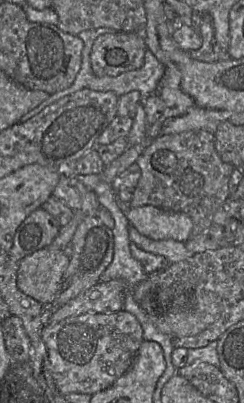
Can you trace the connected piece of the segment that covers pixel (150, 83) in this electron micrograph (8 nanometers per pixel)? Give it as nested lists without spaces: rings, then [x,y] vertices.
[[[106,27],[80,32],[77,36],[83,42],[83,49],[81,53],[81,68],[72,85],[62,91],[49,95],[49,97],[46,100],[44,100],[40,105],[38,105],[36,108],[32,109],[31,111],[23,115],[19,120],[19,123],[26,122],[30,118],[40,113],[47,106],[81,89],[91,89],[93,91],[101,91],[101,92],[112,91],[118,97],[124,94],[127,94],[131,91],[139,91],[140,94],[142,95],[142,98],[147,97],[154,93],[158,93],[161,80],[165,74],[165,66],[158,61],[158,59],[149,49],[147,49],[145,52],[143,66],[137,70],[125,72],[115,77],[97,77],[93,73],[91,68],[91,63],[90,63],[90,53],[91,53],[92,45],[98,36],[104,35],[107,33],[112,33],[112,32],[116,32],[116,31]]]

